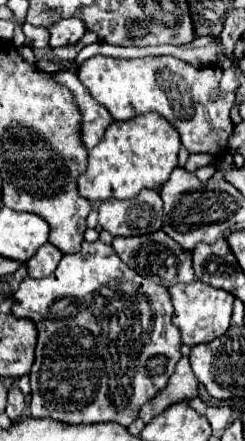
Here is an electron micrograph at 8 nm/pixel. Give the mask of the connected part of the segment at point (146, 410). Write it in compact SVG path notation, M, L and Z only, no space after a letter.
M182 357L176 365L174 375L170 377L166 389L162 389L156 399L152 399L150 403L146 403L140 409L140 419L144 423L150 423L160 411L164 411L166 407L184 401L186 397L196 397L198 395L198 379L194 379L194 373L190 371L190 361L188 357Z

